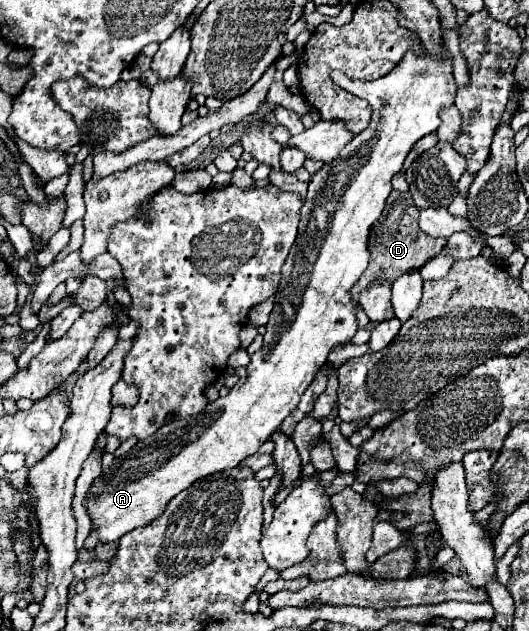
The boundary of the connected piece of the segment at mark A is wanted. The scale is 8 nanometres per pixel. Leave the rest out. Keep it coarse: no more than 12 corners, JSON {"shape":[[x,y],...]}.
{"shape":[[453,55],[335,84],[370,126],[308,184],[246,380],[100,472],[98,542],[272,436],[358,330],[352,286]]}

